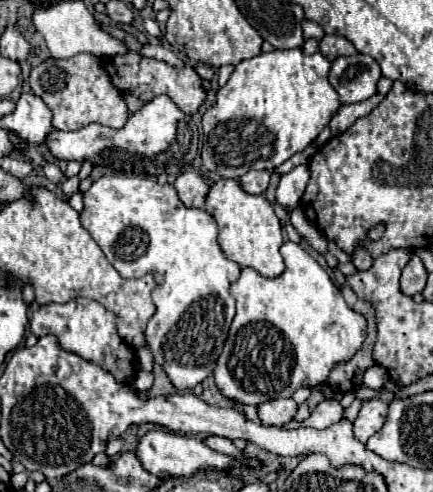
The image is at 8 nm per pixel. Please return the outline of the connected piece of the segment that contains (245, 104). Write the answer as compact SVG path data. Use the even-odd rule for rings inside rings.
M274 49L270 53L260 53L252 59L240 61L234 73L230 75L228 83L222 89L218 89L216 105L210 107L202 117L202 129L206 137L202 145L204 167L208 171L218 173L220 177L238 179L250 169L272 171L292 155L304 151L330 123L334 111L342 107L342 103L338 103L338 93L334 91L334 87L330 87L328 81L330 67L332 61L320 51L314 55L304 55L302 49L288 49L288 51Z

